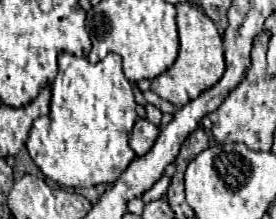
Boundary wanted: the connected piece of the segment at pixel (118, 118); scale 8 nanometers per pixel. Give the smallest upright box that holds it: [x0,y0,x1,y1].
[26,52,138,188]

